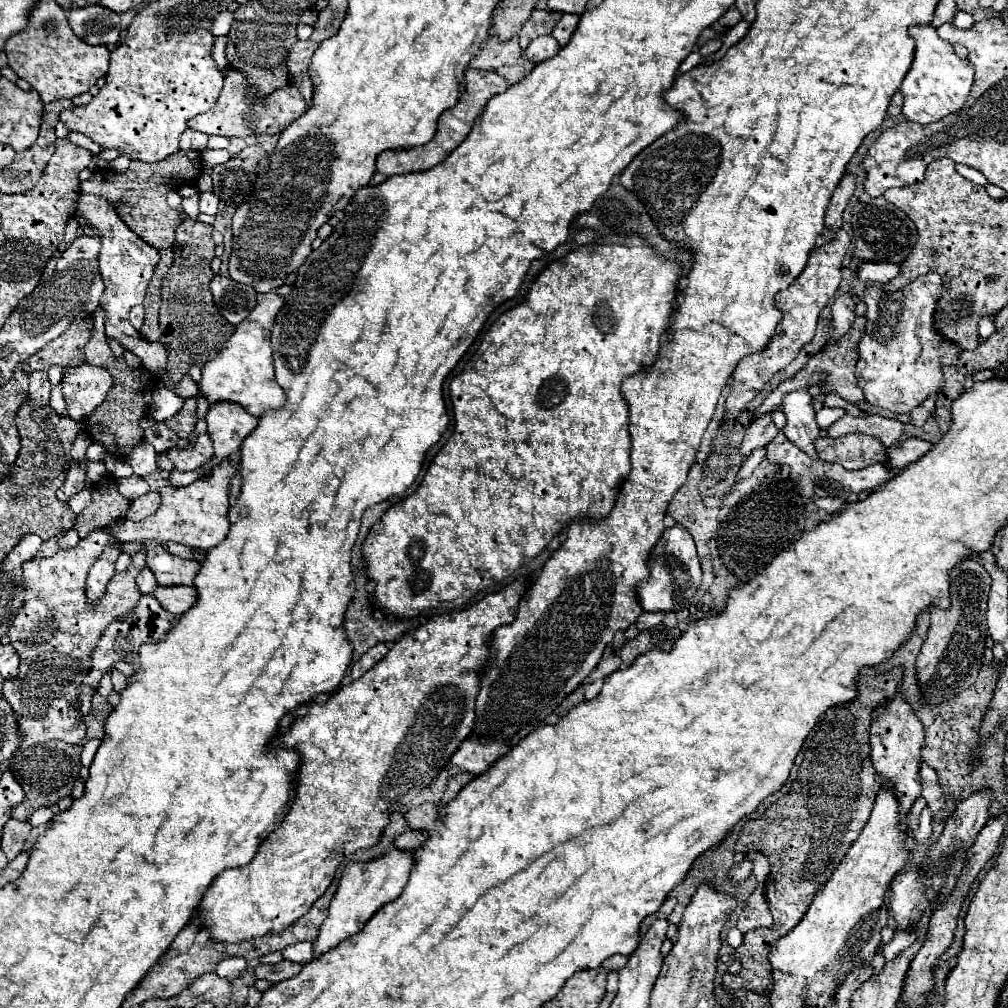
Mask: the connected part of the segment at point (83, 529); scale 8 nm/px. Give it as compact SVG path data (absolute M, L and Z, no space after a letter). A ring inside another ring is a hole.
M115 477L99 479L91 489L91 503L77 515L75 531L79 537L87 537L93 529L103 529L121 519L129 507L129 499L117 489Z

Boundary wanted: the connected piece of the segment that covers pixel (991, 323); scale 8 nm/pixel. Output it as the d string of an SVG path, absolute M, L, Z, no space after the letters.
M995 315L983 317L983 319L979 321L979 337L981 337L981 339L987 339L993 331L995 331Z

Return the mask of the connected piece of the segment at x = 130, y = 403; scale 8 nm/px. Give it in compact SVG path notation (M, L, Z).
M101 307L95 309L93 319L95 319L95 329L93 329L93 335L91 335L91 339L89 339L87 347L85 347L87 363L105 367L113 375L113 379L117 383L113 385L111 393L107 395L107 399L85 419L87 433L89 433L91 441L101 443L109 453L129 457L131 449L143 441L144 431L139 427L139 421L149 411L151 391L153 391L157 379L155 379L155 375L151 371L147 371L147 367L143 367L143 365L141 367L131 367L131 365L127 365L127 361L123 357L115 357L113 355L113 351L107 345L107 337L105 337L105 311Z

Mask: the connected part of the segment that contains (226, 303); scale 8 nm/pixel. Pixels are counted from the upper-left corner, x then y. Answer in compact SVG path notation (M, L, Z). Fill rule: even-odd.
M215 275L209 283L209 289L213 293L213 301L219 307L219 313L237 327L241 321L247 319L251 309L257 305L257 293L253 287L235 283L229 277Z

